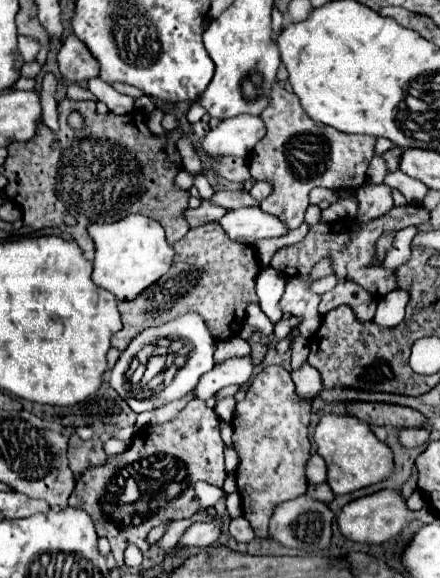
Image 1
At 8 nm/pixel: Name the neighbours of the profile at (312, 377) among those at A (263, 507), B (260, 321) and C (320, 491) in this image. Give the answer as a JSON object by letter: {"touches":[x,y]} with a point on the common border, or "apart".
{"A":{"touches":[296,391]},"B":"apart","C":"apart"}

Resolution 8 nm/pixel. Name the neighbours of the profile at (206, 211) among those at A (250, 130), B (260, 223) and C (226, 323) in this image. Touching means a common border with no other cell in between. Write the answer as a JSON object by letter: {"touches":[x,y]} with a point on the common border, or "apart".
{"A":"apart","B":{"touches":[222,215]},"C":{"touches":[203,224]}}

